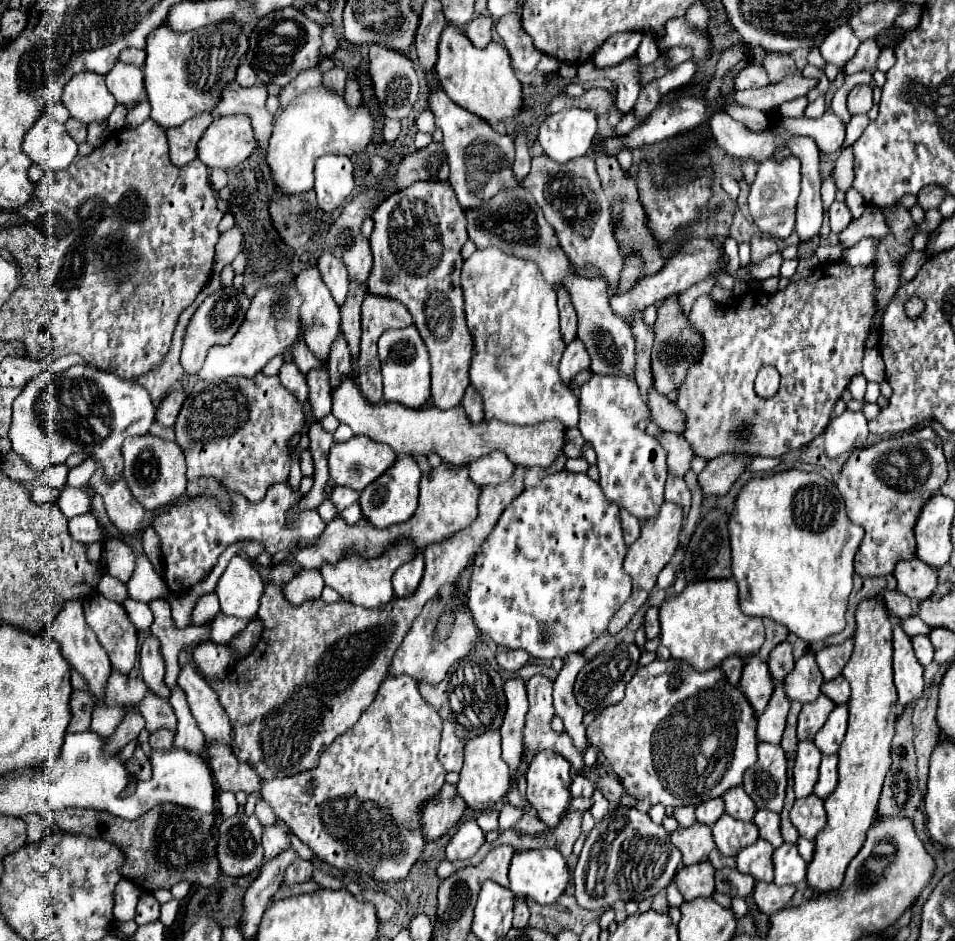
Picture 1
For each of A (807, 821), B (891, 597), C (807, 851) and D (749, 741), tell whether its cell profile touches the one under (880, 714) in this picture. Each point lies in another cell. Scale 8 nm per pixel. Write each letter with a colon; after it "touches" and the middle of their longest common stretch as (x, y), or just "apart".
A: touches (825, 821)
B: touches (886, 607)
C: touches (813, 853)
D: apart

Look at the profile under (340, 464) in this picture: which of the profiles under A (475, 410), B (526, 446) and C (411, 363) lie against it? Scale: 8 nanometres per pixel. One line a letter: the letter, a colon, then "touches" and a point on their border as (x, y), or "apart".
A: apart
B: touches (378, 442)
C: apart

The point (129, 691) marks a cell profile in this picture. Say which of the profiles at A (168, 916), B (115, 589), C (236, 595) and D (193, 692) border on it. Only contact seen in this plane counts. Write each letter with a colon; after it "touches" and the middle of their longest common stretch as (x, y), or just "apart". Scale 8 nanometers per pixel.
A: apart
B: apart
C: apart
D: apart

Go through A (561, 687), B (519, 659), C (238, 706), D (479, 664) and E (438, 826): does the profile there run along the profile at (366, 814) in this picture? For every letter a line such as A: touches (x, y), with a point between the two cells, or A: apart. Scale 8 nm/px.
A: apart
B: apart
C: touches (333, 741)
D: touches (428, 702)
E: touches (422, 810)

